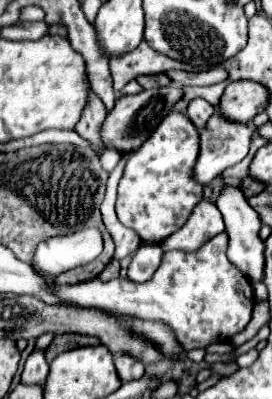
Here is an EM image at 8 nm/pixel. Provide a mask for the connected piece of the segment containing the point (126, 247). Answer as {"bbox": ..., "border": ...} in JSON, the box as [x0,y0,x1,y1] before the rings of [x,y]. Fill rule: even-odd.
{"bbox":[102,157,140,261],"border":[[[126,157],[122,159],[122,163],[118,163],[118,167],[110,173],[110,179],[108,179],[108,189],[106,189],[106,197],[104,197],[104,203],[102,203],[102,219],[104,219],[104,225],[108,229],[108,233],[112,235],[114,243],[116,243],[116,253],[114,253],[114,259],[122,261],[126,257],[130,257],[138,245],[140,245],[140,237],[134,229],[122,225],[116,217],[116,211],[114,211],[114,201],[116,201],[116,185],[122,177],[122,171],[124,171],[124,165],[126,165]]]}

